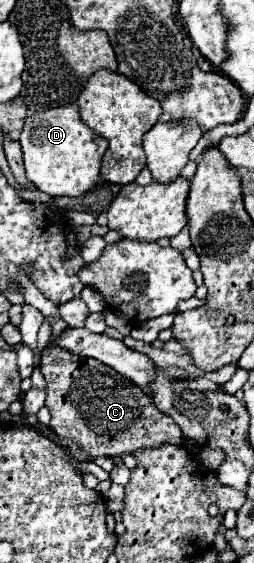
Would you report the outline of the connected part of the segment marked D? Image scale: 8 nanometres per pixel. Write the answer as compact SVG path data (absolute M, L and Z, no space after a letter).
M75 103L27 117L19 141L23 147L27 179L51 197L79 197L87 193L99 181L101 159L109 145L81 121Z

